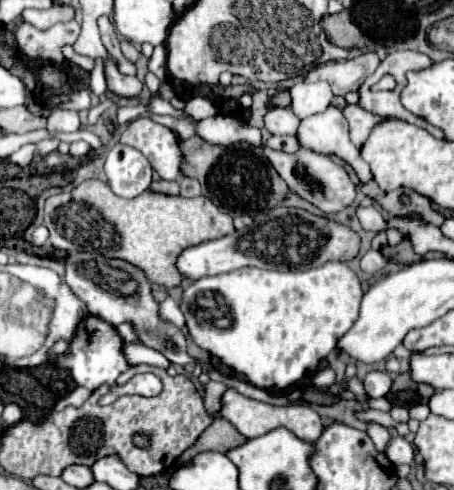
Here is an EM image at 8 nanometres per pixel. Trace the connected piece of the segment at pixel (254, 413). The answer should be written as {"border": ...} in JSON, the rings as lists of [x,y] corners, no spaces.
{"border":[[[228,388],[222,396],[222,410],[220,410],[220,416],[230,420],[236,430],[240,434],[244,434],[246,438],[256,438],[256,436],[262,436],[274,428],[288,428],[290,432],[294,432],[298,438],[306,440],[306,442],[316,442],[324,430],[322,426],[322,418],[310,408],[310,406],[270,406],[270,404],[264,404],[264,402],[258,402],[258,400],[250,400],[246,396],[242,396],[240,392],[236,392],[234,388]]]}

